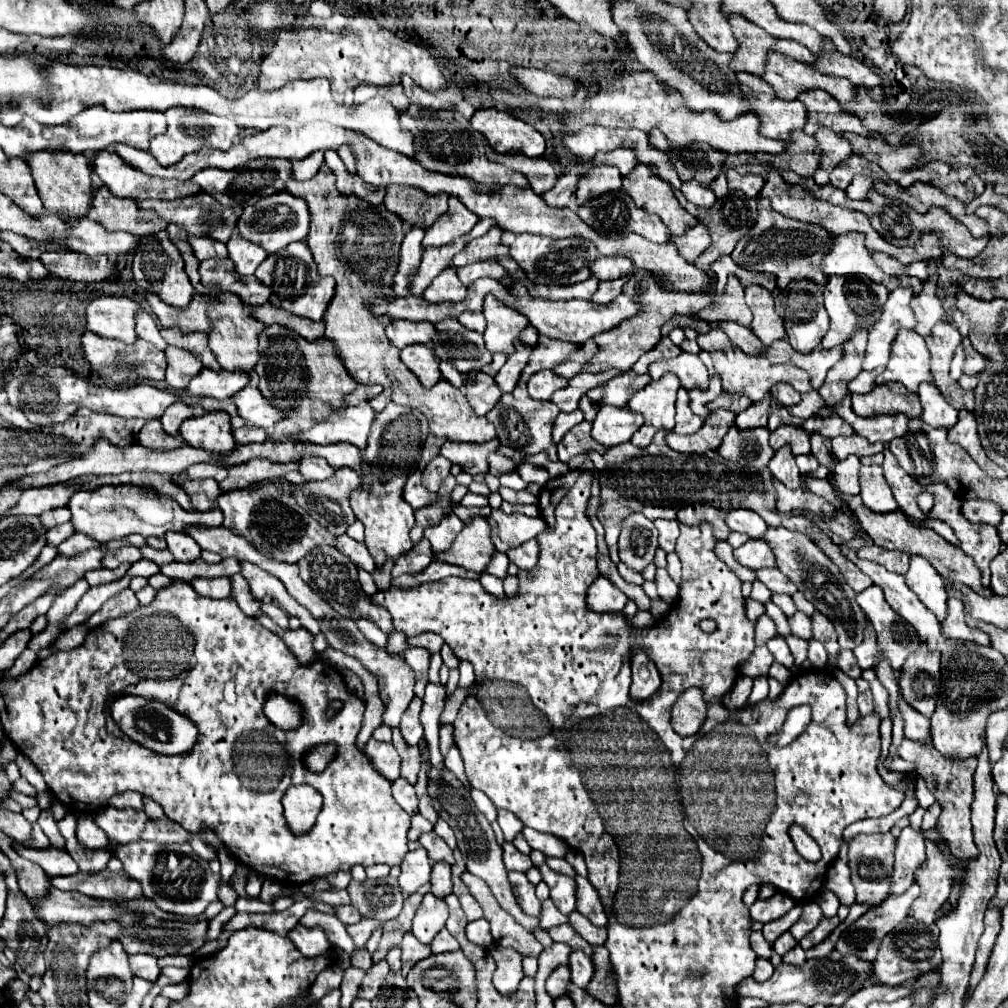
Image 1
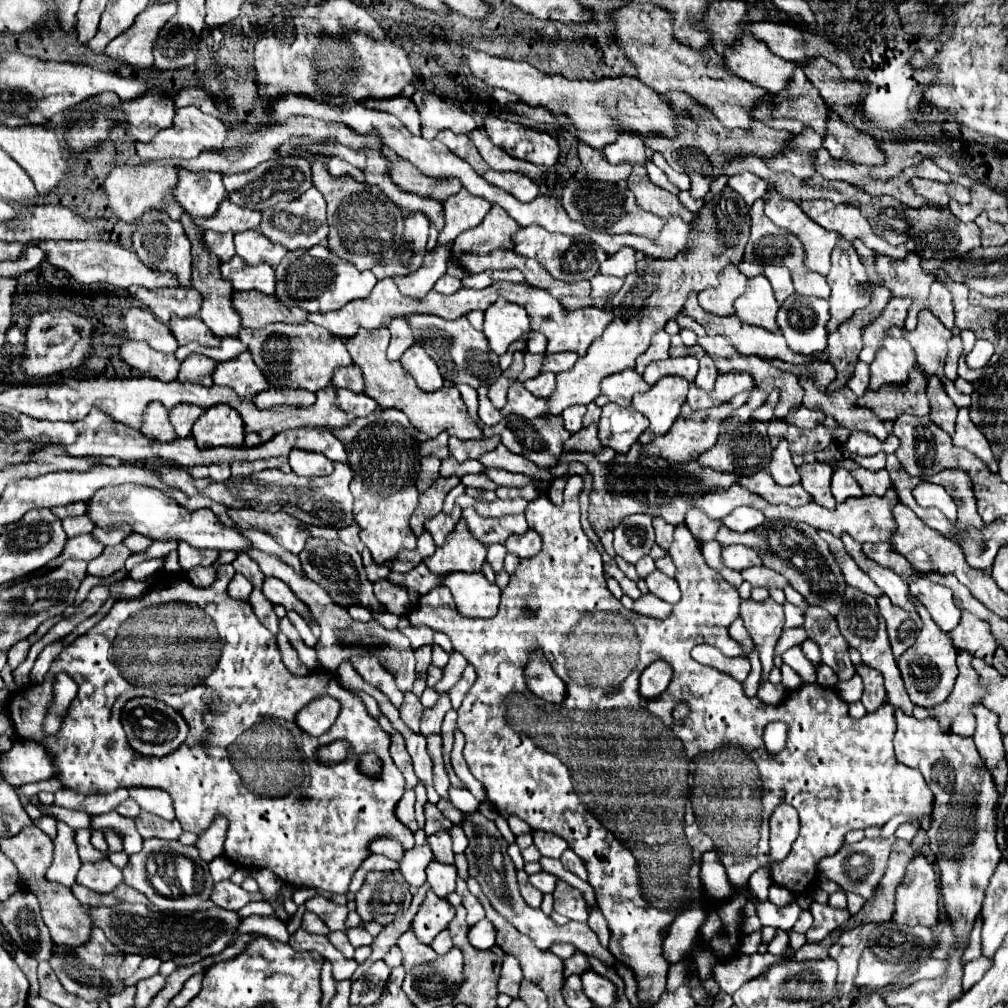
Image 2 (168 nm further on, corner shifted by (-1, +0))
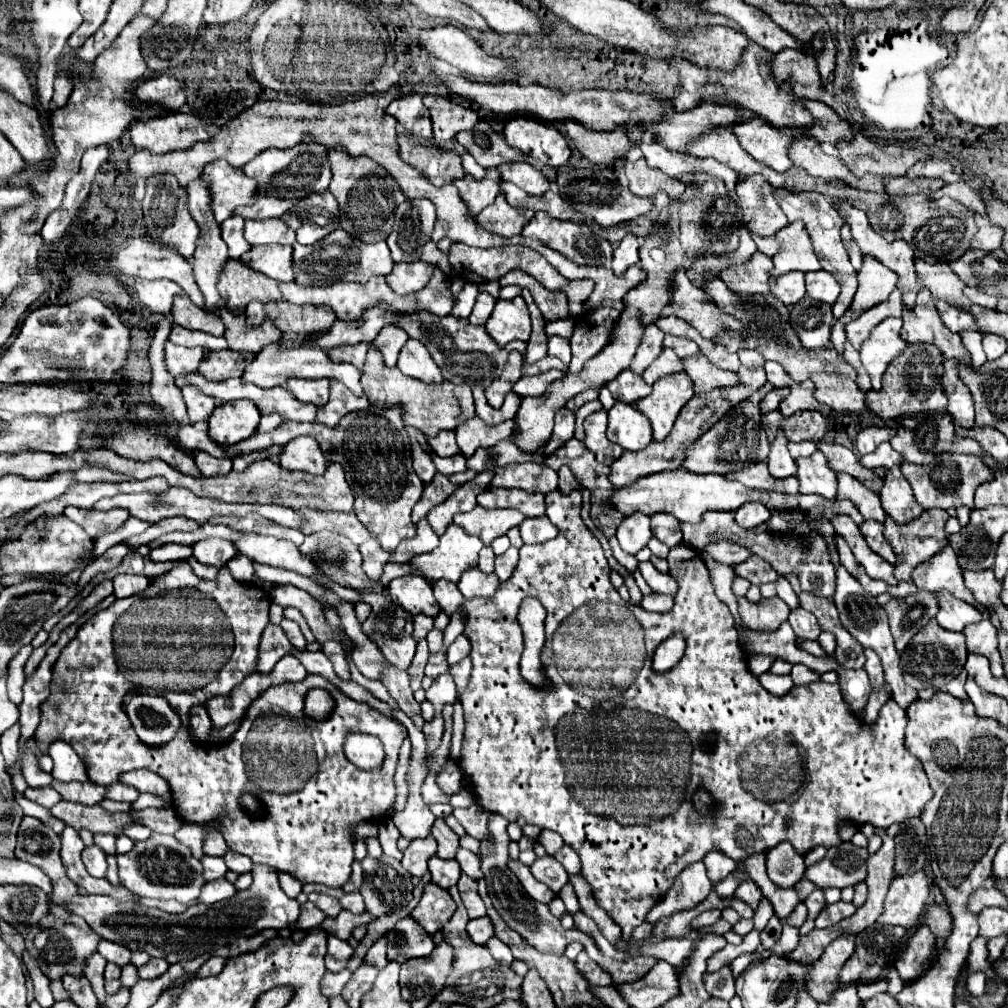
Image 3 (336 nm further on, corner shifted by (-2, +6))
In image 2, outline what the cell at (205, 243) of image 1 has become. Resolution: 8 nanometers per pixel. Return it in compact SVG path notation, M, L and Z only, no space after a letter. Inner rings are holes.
M206 231L204 235L204 241L208 245L208 249L212 253L216 253L220 257L222 263L226 263L228 259L232 259L236 255L234 251L234 241L232 241L234 233L228 231L228 233L216 233L216 231Z

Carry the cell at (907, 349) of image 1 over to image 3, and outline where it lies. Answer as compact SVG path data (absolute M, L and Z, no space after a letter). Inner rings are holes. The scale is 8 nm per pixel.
M901 319L881 321L877 329L873 329L869 341L861 345L861 363L865 365L873 389L881 389L881 375L885 373L887 365L903 353L907 343L899 335Z

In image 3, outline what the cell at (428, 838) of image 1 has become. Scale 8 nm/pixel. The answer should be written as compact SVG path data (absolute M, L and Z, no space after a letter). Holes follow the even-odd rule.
M437 819L433 823L433 829L431 829L431 835L437 839L439 843L439 851L437 851L437 857L443 857L443 859L455 859L455 853L459 849L459 837L447 827L447 823L443 819Z

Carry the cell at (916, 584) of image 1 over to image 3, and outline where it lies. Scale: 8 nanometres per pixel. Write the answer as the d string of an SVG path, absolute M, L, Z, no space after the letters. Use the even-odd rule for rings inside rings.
M941 589L941 591L935 591L933 593L937 597L937 603L939 603L939 611L937 611L937 623L943 627L943 629L949 629L949 631L963 631L965 625L969 623L977 623L983 619L983 615L971 607L969 603L965 601L959 601L957 597L953 597L949 591Z

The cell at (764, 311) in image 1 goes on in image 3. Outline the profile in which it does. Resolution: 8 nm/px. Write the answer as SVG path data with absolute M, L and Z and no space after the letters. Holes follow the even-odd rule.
M753 253L745 265L729 267L721 273L723 283L737 295L769 295L769 277L773 259L763 253Z

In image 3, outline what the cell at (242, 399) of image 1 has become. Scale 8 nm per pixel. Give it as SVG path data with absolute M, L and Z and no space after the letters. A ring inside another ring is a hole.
M289 379L287 381L289 391L299 401L313 401L315 405L325 405L329 399L329 381L317 379L317 381L305 381L305 379Z

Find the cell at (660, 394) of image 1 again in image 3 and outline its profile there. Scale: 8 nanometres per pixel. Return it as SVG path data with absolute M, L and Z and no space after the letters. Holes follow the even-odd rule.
M671 373L655 381L653 393L637 401L637 409L647 415L653 425L653 439L663 441L681 407L693 397L693 381L687 373Z

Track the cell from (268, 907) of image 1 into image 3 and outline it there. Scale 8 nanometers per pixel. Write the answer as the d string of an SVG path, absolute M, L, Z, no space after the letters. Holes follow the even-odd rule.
M279 873L279 883L281 883L283 891L285 891L291 899L295 899L295 897L301 893L301 883L299 883L295 877L291 877L289 873Z

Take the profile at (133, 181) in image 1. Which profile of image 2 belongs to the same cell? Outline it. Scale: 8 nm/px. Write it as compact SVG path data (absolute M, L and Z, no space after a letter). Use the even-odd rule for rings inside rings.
M186 169L178 171L178 185L174 189L174 199L190 211L192 217L212 217L216 215L222 201L228 199L228 191L222 185L222 175L212 171L192 173Z

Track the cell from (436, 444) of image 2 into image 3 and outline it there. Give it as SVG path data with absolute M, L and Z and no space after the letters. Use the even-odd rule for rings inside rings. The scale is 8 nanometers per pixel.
M441 431L435 437L427 437L427 443L439 457L451 457L451 455L459 453L457 443L455 443L455 431Z

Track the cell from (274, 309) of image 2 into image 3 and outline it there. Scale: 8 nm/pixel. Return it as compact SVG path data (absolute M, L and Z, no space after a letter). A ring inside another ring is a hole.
M233 259L227 261L225 273L221 273L221 281L217 283L217 289L221 289L225 309L237 315L243 313L245 305L251 301L259 301L259 303L287 301L277 281L261 273L253 273L253 269L245 269L241 261L233 261Z

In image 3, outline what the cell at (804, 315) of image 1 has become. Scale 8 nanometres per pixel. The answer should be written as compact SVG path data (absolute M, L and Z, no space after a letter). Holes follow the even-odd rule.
M805 297L797 305L789 307L789 323L803 347L807 349L831 347L829 333L835 319L831 315L829 305Z

